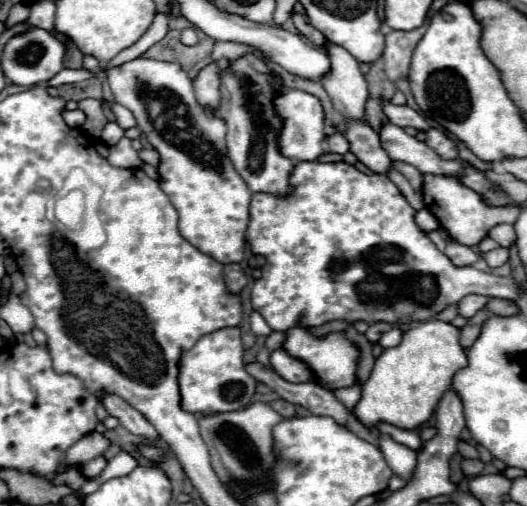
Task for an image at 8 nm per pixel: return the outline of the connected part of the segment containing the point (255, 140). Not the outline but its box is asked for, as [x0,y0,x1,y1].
[218,55,294,195]

